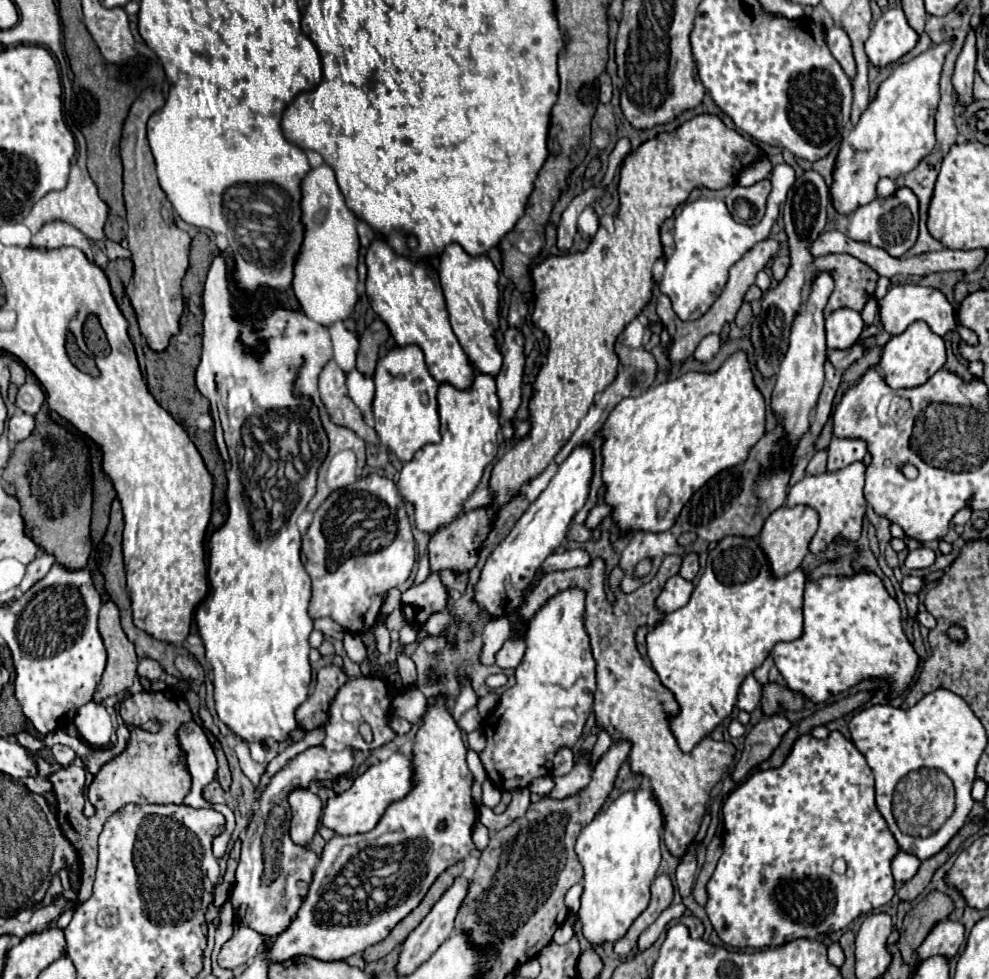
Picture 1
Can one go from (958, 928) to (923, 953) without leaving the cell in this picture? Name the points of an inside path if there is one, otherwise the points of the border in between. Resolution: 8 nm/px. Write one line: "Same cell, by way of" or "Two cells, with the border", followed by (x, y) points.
Same cell, by way of (944, 926)

